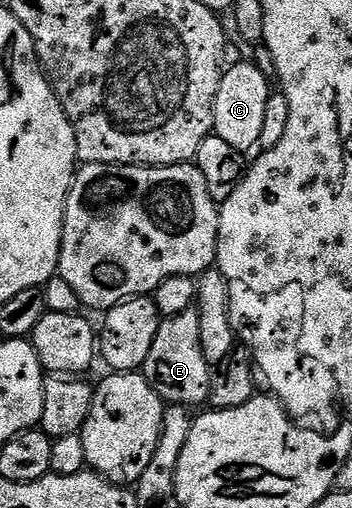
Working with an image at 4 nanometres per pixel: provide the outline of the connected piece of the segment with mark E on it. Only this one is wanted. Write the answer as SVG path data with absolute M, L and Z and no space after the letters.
M194 308L163 319L141 371L152 390L156 390L158 397L167 405L183 404L193 409L194 404L205 405L209 401L212 366L204 358L204 350L200 350L200 318Z

